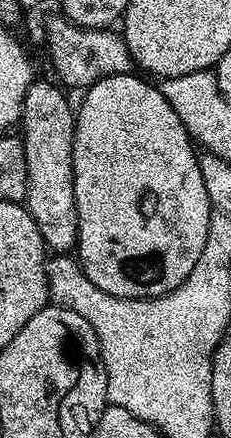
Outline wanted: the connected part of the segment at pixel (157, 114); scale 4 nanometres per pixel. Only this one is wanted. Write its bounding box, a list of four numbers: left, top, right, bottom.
[72,73,212,298]

